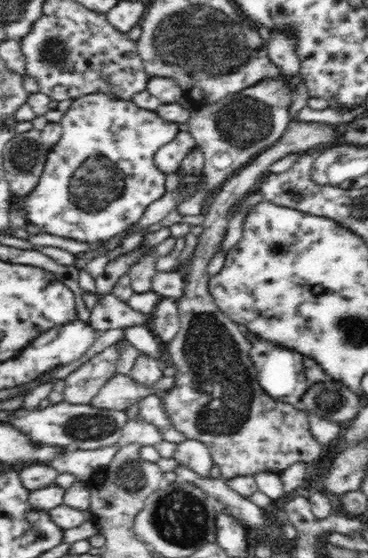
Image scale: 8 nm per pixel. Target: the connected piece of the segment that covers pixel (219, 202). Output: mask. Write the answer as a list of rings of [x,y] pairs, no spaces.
[[[292,122],[286,128],[286,134],[280,136],[280,142],[274,142],[274,146],[268,150],[262,150],[262,154],[252,162],[240,168],[236,176],[230,176],[220,187],[218,192],[209,197],[208,212],[203,220],[203,231],[198,236],[195,247],[195,255],[189,262],[189,267],[185,270],[184,292],[182,298],[173,300],[178,306],[179,320],[181,322],[174,339],[166,344],[166,352],[170,354],[170,365],[176,367],[174,374],[174,386],[169,391],[161,393],[163,407],[167,417],[171,420],[173,427],[182,433],[186,439],[198,440],[206,444],[208,451],[212,455],[213,464],[218,466],[221,478],[231,480],[234,477],[252,476],[258,472],[278,472],[286,470],[288,466],[295,462],[314,462],[322,458],[322,448],[310,431],[308,413],[298,410],[295,405],[287,402],[280,402],[279,399],[272,398],[258,383],[258,375],[255,374],[255,364],[252,363],[251,348],[252,339],[242,326],[236,324],[226,314],[222,313],[212,295],[208,292],[208,262],[212,260],[214,254],[218,252],[222,238],[226,236],[228,220],[233,212],[234,206],[240,203],[256,190],[259,180],[269,172],[270,164],[276,160],[284,158],[287,154],[306,152],[308,148],[316,148],[318,144],[328,144],[334,138],[338,138],[338,130],[320,124],[320,122]]]

